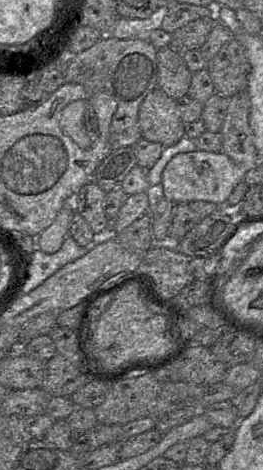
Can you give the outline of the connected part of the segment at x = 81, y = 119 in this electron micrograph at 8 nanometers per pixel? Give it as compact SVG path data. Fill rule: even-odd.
M76 100L68 104L61 112L59 126L69 138L83 149L91 146L91 137L85 128L87 101Z

